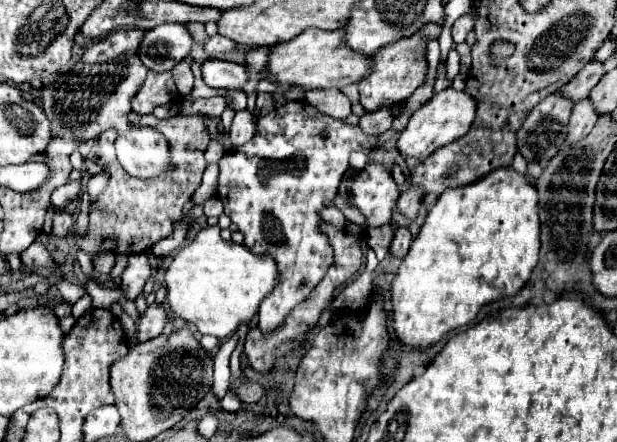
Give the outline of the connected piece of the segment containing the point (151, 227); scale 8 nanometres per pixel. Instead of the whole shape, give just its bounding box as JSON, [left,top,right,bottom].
[51,114,209,258]

